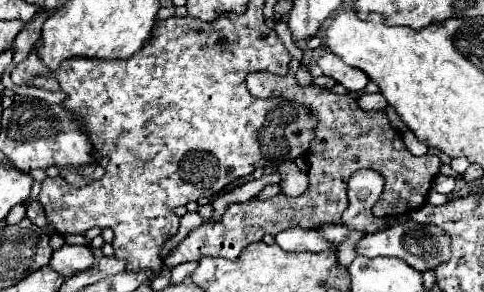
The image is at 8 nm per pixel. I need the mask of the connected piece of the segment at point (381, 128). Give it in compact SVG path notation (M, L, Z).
M255 72L247 76L247 88L257 98L283 97L305 104L315 110L319 124L315 130L315 140L307 152L309 166L309 188L299 198L279 194L269 200L249 200L243 204L231 204L219 222L209 222L193 230L177 250L165 260L167 266L177 266L181 262L199 260L203 256L221 256L227 260L237 260L247 244L259 242L265 234L277 234L287 228L321 228L325 224L339 224L343 210L347 208L347 180L359 168L373 168L383 174L385 190L379 202L373 206L373 216L397 218L421 208L427 202L427 194L435 174L441 168L437 156L413 156L397 130L391 128L385 112L365 112L357 106L355 98L333 94L329 88L317 84L301 86L295 74L277 76L271 72Z

